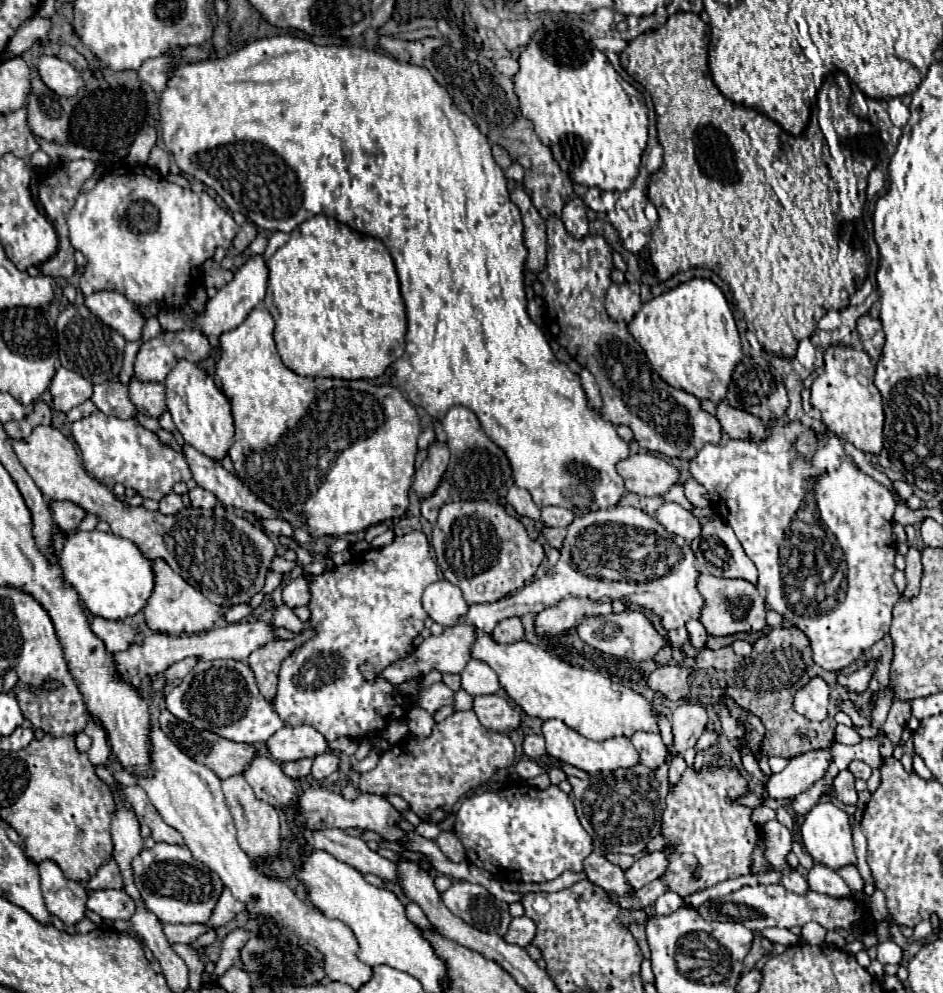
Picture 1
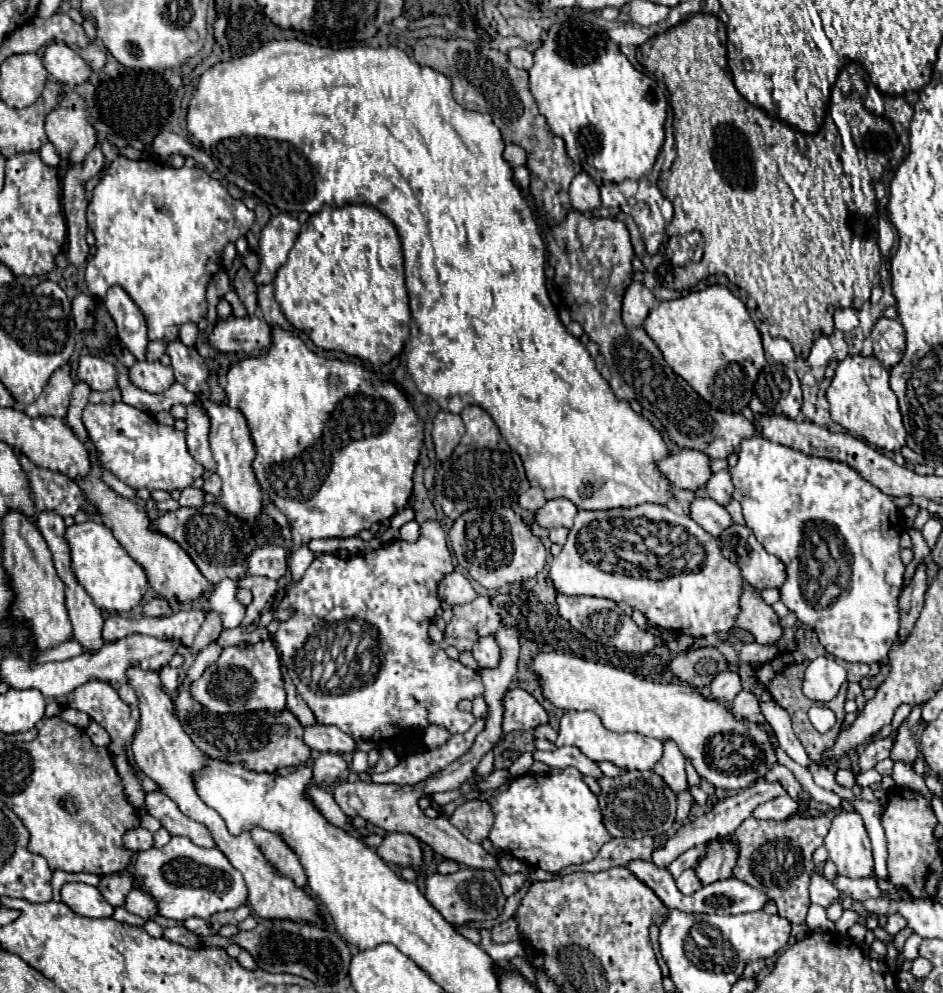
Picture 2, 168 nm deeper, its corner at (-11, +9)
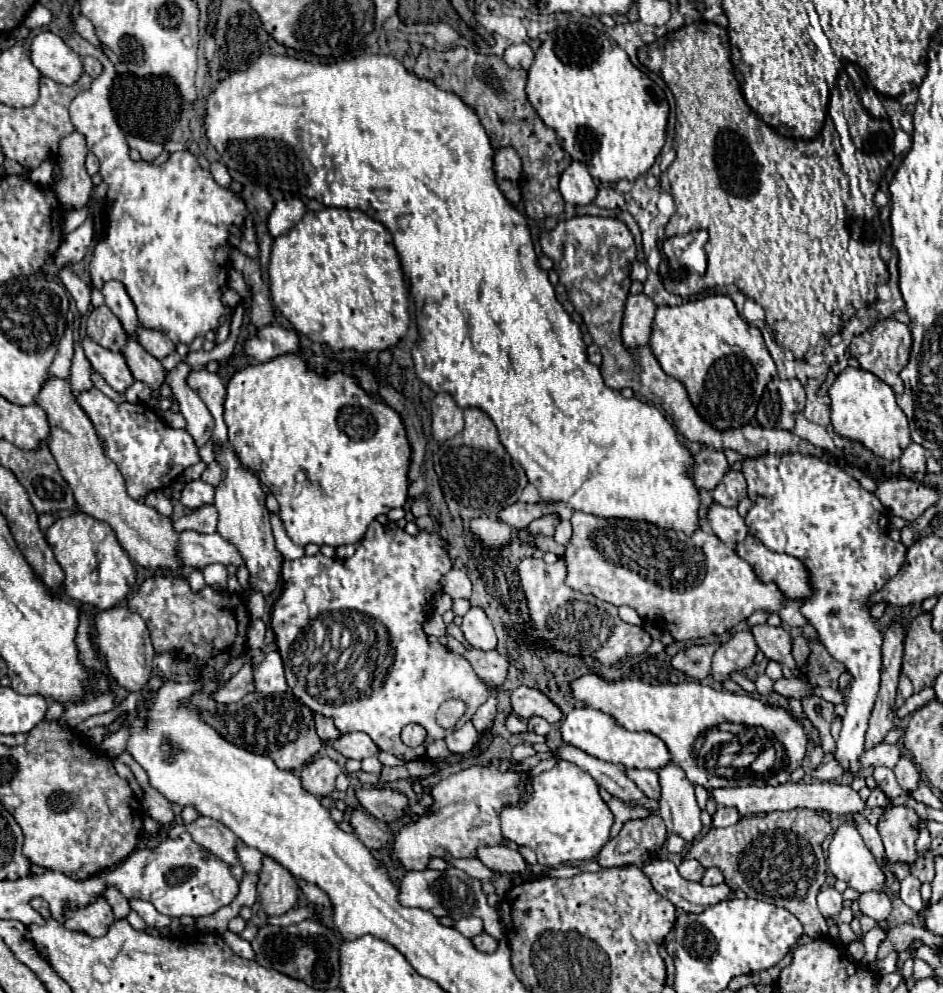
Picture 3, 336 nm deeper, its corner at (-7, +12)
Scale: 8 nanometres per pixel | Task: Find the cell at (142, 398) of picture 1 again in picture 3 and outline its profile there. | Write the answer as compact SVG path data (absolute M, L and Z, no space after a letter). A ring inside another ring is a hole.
M126 334L126 346L124 346L124 358L126 364L130 368L130 372L134 374L136 380L148 384L152 388L152 400L148 402L150 408L156 410L156 400L160 396L160 384L164 380L164 366L158 358L154 358L152 354L148 354L140 342L132 336Z

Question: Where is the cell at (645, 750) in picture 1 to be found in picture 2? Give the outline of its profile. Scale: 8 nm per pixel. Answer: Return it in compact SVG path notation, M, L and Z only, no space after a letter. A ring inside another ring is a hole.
M670 739L662 743L664 743L664 753L662 759L654 765L654 771L662 775L662 779L668 783L668 787L672 787L674 793L680 793L682 789L688 787L686 773L684 773L684 755Z

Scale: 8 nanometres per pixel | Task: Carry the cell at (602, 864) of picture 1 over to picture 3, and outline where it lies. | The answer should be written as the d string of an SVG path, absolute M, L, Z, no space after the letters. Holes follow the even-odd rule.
M654 860L646 864L642 870L650 878L654 890L684 912L700 914L704 908L718 904L720 900L734 898L732 890L726 884L702 886L700 882L684 880L678 874L676 864L670 860Z

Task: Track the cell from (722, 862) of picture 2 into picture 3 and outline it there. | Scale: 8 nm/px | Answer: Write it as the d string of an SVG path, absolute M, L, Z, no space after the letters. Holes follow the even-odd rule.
M708 868L706 874L704 874L704 878L702 878L704 886L718 886L722 882L724 882L724 876L722 876L722 872L718 868Z

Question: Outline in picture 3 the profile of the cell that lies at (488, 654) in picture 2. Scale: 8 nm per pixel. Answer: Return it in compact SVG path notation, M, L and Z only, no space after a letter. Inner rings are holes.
M472 606L464 614L464 622L460 628L472 648L478 648L478 650L494 650L496 648L496 634L494 634L492 622L480 606Z

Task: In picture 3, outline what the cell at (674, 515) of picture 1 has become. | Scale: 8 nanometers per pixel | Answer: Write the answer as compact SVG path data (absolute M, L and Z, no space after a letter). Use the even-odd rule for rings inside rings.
M712 504L708 510L708 520L714 534L726 544L742 542L748 536L748 526L736 508L724 508L720 504Z

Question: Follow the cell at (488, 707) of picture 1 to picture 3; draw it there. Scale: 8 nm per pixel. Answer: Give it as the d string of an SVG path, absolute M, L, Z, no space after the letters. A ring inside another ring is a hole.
M520 686L510 694L510 700L512 700L514 714L518 714L520 718L542 716L550 724L556 724L562 718L562 710L546 694L542 694L538 688Z

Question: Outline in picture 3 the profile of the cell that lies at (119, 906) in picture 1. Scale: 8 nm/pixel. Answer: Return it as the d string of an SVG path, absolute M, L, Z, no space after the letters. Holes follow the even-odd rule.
M132 900L130 906L132 906L132 910L136 910L142 916L142 920L146 922L148 928L160 930L160 928L170 924L170 918L160 914L160 912L156 912L156 908L150 902L146 902L146 900Z

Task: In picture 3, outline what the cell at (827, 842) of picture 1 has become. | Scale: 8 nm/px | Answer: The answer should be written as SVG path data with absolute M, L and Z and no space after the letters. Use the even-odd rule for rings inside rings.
M842 824L834 832L828 848L828 866L838 880L844 880L860 894L872 890L882 892L886 888L884 870L866 848L854 824Z

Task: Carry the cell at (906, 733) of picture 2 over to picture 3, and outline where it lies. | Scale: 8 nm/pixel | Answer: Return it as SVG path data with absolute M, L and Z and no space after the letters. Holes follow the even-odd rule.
M900 758L896 768L894 768L894 774L896 774L896 780L898 784L906 790L906 792L914 792L918 788L918 782L920 782L920 774L916 770L916 766L908 760L908 758Z

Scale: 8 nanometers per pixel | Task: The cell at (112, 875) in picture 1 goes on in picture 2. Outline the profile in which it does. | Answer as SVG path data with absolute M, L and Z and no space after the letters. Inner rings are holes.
M114 873L114 875L102 877L98 883L98 889L110 905L120 907L120 905L124 905L124 899L126 899L128 891L134 889L134 885L132 885L130 873Z

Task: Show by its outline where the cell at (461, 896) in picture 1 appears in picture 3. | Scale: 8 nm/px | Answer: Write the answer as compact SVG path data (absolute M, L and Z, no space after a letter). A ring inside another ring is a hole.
M448 868L444 872L438 872L438 870L406 872L398 884L398 902L402 906L416 906L416 908L428 910L438 918L450 916L452 920L460 920L466 916L478 916L484 920L484 930L490 936L494 936L496 940L502 940L506 936L496 908L488 906L486 902L486 894L482 892L482 882L476 878L470 878L466 872L458 868Z

